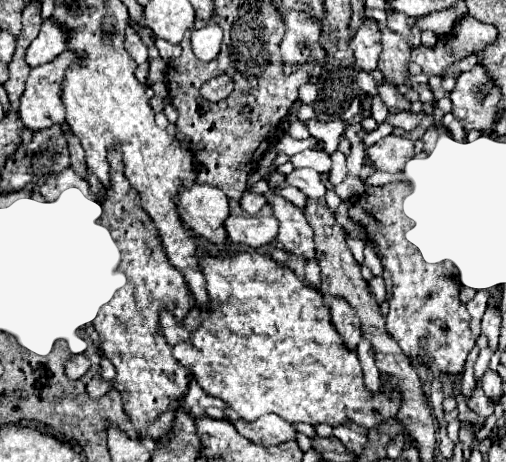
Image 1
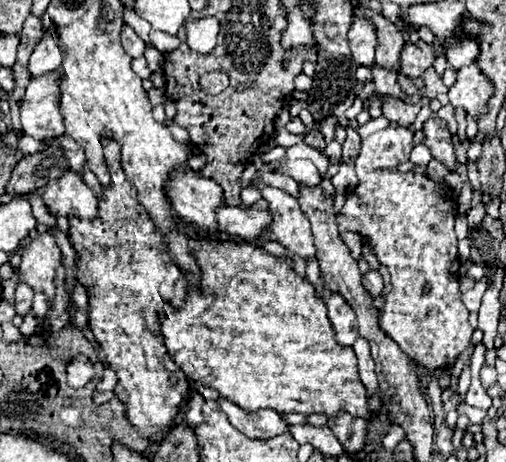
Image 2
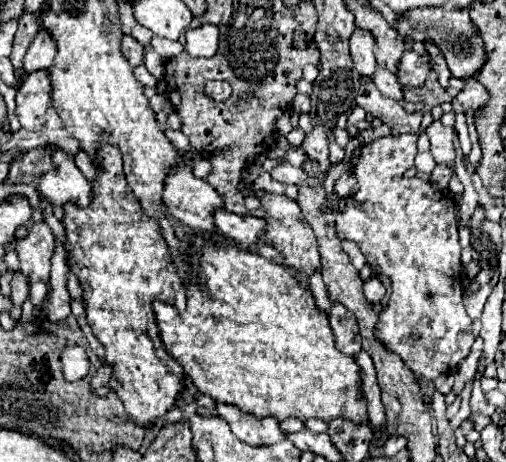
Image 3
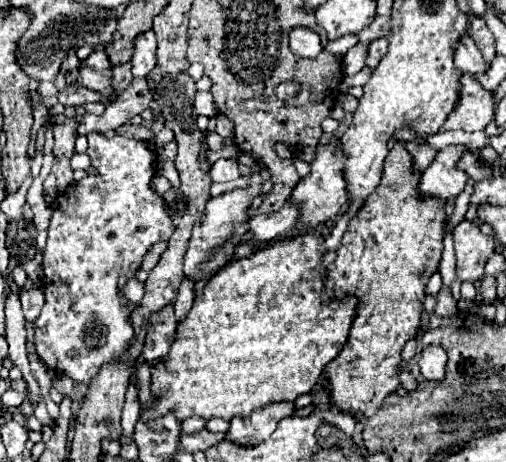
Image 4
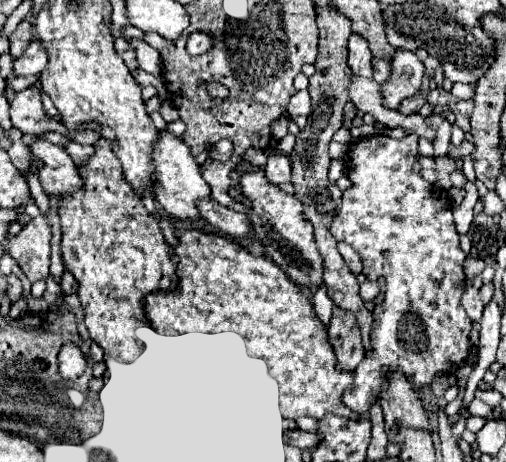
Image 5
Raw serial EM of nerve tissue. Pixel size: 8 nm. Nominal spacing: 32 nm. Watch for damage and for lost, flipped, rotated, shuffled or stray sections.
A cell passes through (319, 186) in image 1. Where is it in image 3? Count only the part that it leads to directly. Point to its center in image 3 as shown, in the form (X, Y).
(284, 173)

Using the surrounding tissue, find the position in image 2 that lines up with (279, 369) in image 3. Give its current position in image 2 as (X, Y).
(276, 362)

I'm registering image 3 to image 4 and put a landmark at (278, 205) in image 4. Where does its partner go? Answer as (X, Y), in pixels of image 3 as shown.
(227, 205)

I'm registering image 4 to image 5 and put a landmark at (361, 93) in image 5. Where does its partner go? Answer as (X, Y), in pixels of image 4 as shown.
(144, 93)

